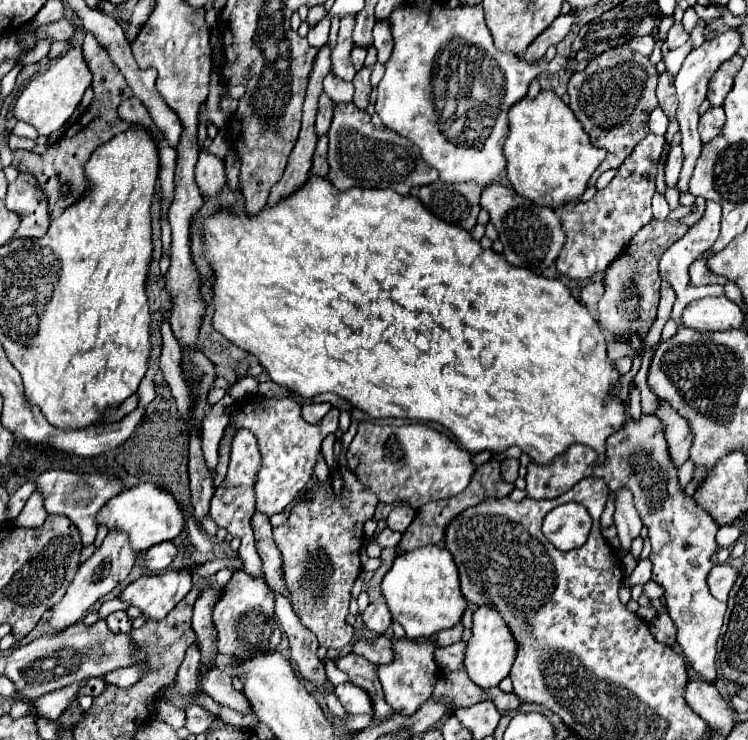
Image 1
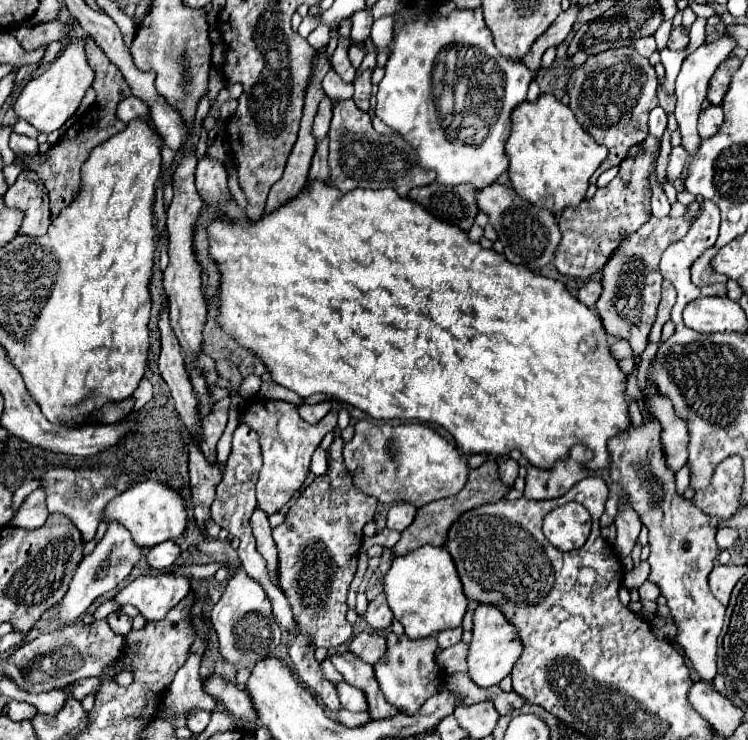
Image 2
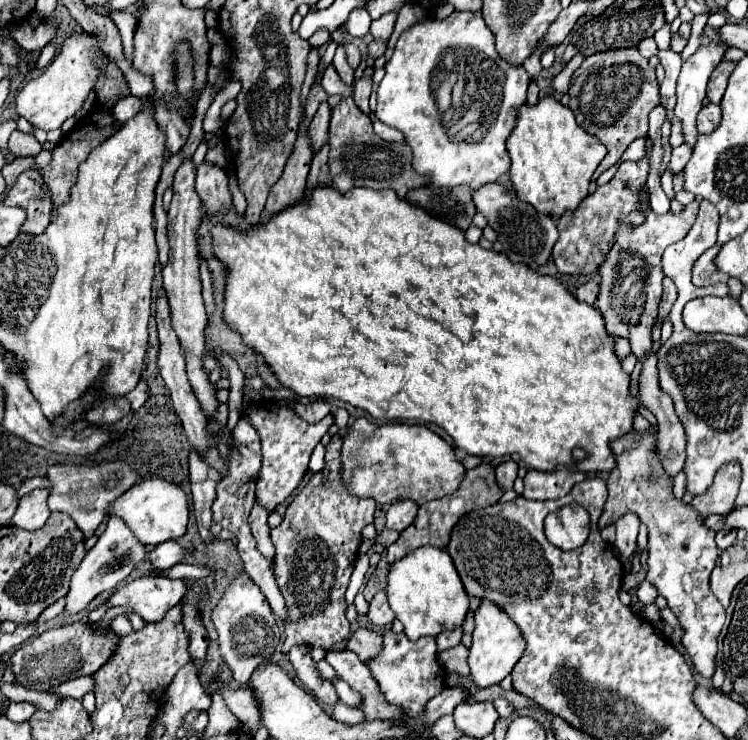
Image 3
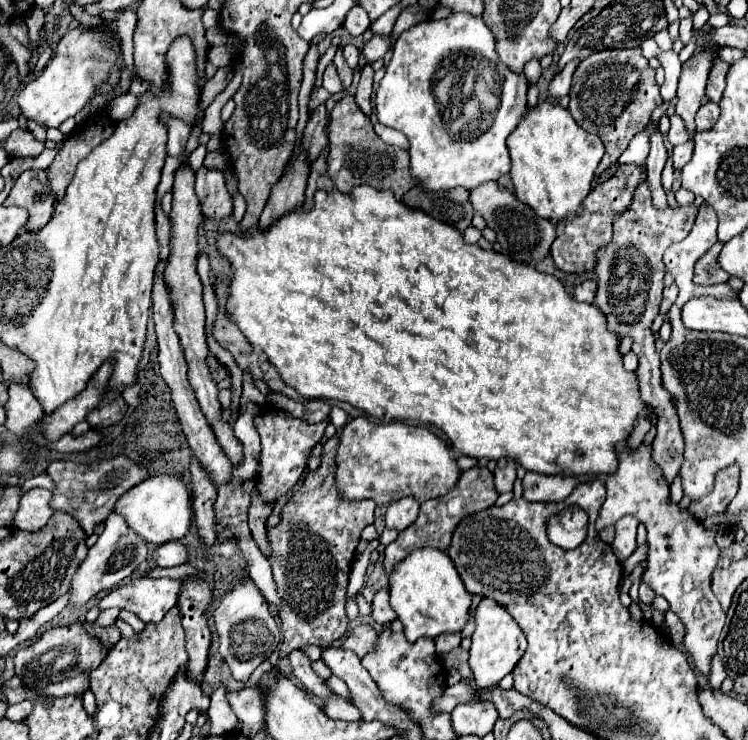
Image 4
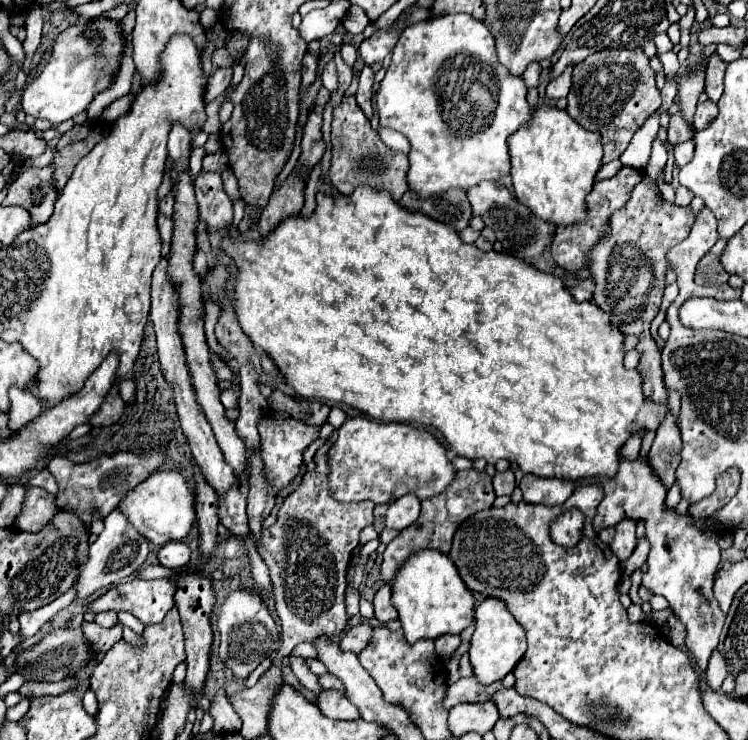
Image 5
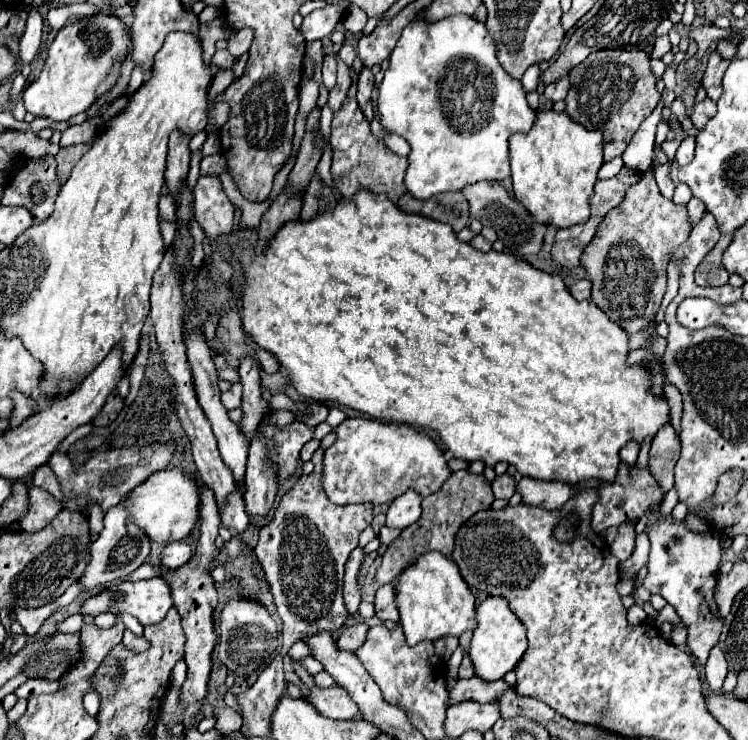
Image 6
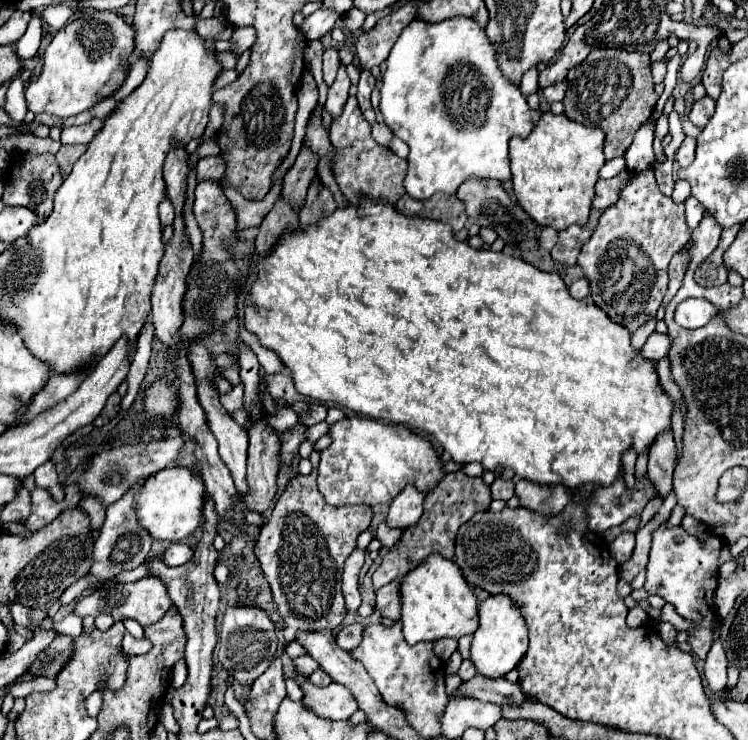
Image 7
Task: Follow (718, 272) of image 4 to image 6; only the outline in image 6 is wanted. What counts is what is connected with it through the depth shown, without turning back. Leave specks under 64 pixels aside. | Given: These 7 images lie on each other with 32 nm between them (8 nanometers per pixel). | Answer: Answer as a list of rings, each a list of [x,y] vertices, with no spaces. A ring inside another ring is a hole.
[[[722,236],[716,242],[716,246],[712,248],[712,252],[698,264],[696,282],[700,286],[720,286],[720,284],[728,282],[728,272],[722,266],[722,252],[730,244],[730,240],[732,240],[732,236]]]

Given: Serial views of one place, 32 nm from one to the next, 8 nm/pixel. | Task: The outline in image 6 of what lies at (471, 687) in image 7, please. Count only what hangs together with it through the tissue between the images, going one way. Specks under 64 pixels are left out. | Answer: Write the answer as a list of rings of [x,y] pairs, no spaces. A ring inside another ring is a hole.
[[[478,676],[472,678],[460,678],[448,692],[448,704],[456,704],[462,700],[474,700],[474,702],[496,702],[498,696],[506,690],[510,690],[504,680],[496,682],[482,682]]]

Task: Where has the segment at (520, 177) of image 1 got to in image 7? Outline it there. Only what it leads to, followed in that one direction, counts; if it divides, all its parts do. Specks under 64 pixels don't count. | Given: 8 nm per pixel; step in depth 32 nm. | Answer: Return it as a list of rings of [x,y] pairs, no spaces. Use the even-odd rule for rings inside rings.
[[[544,112],[526,138],[510,140],[512,182],[520,206],[540,226],[564,230],[572,224],[584,224],[590,214],[598,170],[604,166],[604,132],[572,122],[566,114]]]

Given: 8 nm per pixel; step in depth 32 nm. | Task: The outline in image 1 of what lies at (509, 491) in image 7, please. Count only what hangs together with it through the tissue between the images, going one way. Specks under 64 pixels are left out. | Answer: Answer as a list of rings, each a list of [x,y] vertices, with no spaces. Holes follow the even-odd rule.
[[[514,458],[502,460],[502,476],[506,482],[514,482],[518,478],[518,466],[520,466],[520,462]]]

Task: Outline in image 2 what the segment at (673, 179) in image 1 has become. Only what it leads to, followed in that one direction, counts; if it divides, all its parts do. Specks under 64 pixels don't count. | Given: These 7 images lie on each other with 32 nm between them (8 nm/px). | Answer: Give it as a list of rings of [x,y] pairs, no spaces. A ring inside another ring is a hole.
[[[682,146],[672,148],[670,162],[668,162],[668,168],[666,168],[666,178],[668,178],[668,182],[674,182],[674,180],[680,176],[686,158],[688,158],[688,156],[684,156],[684,148],[682,148]]]

